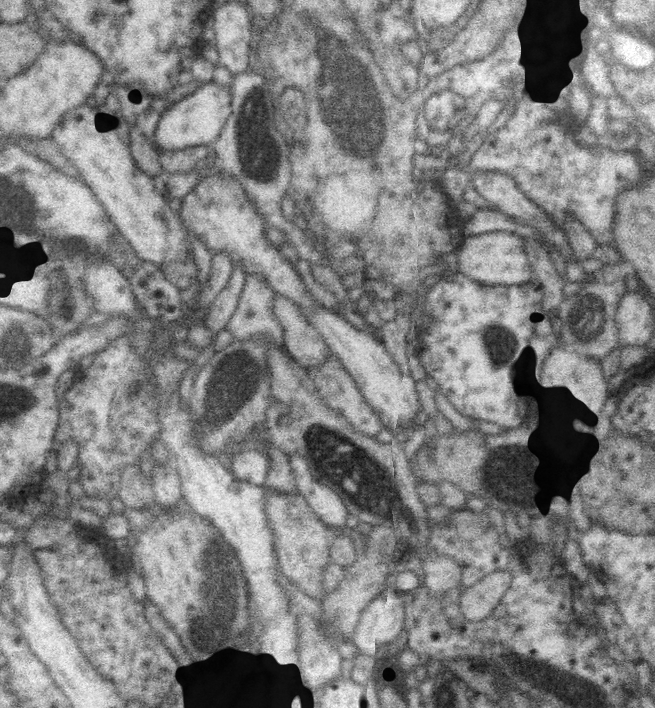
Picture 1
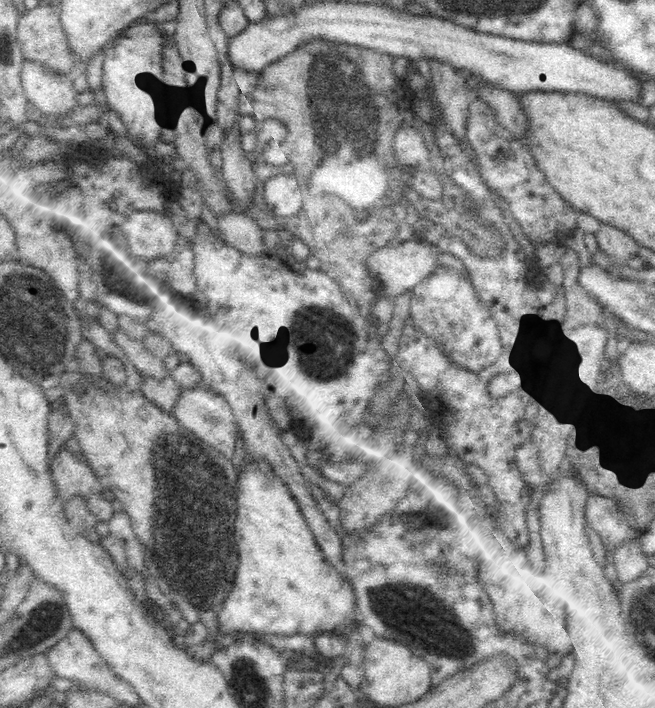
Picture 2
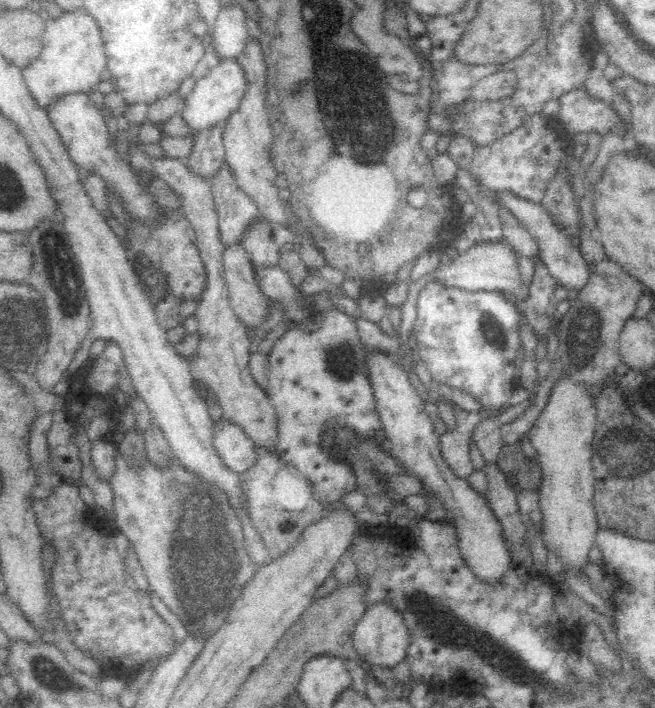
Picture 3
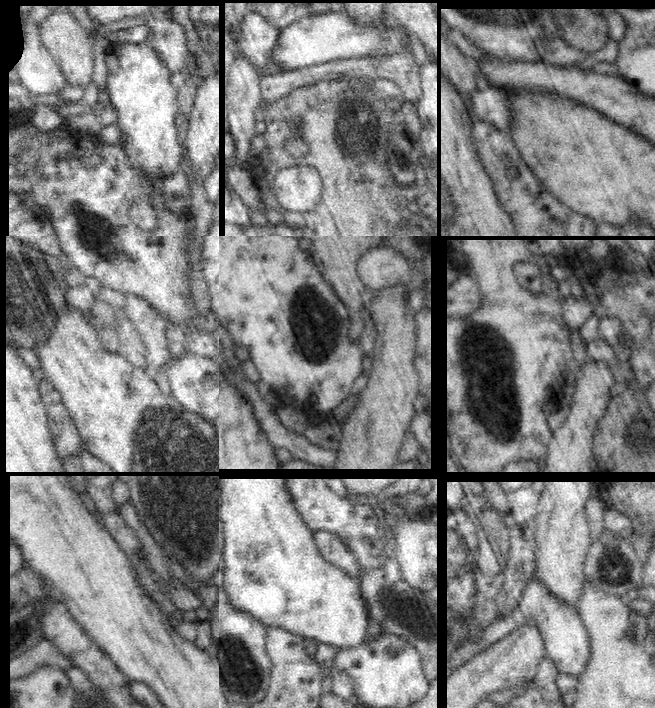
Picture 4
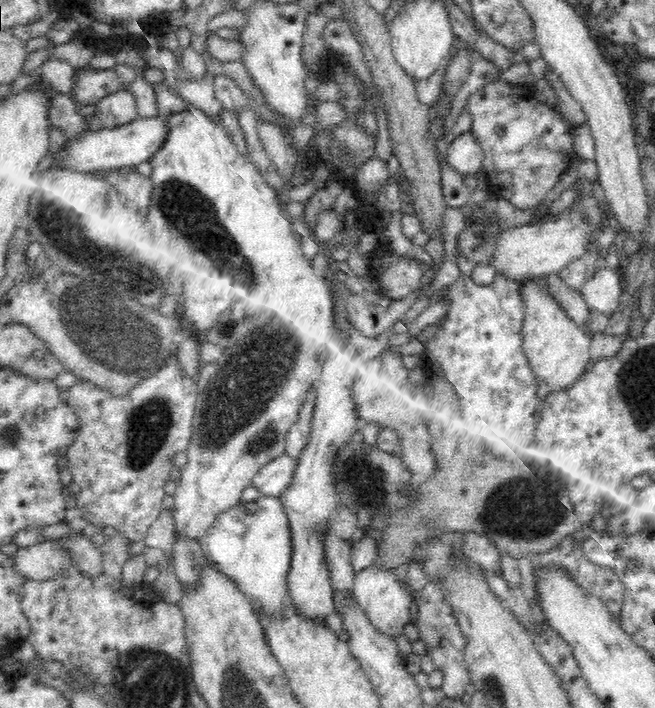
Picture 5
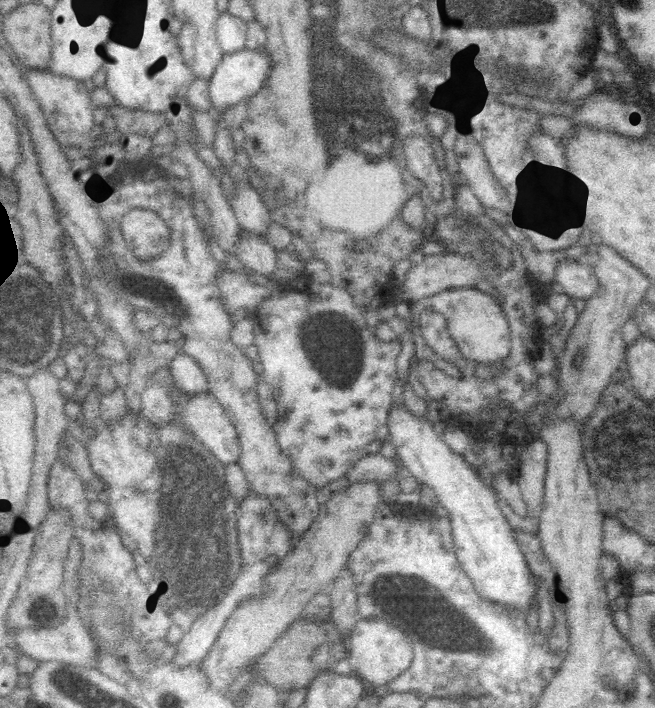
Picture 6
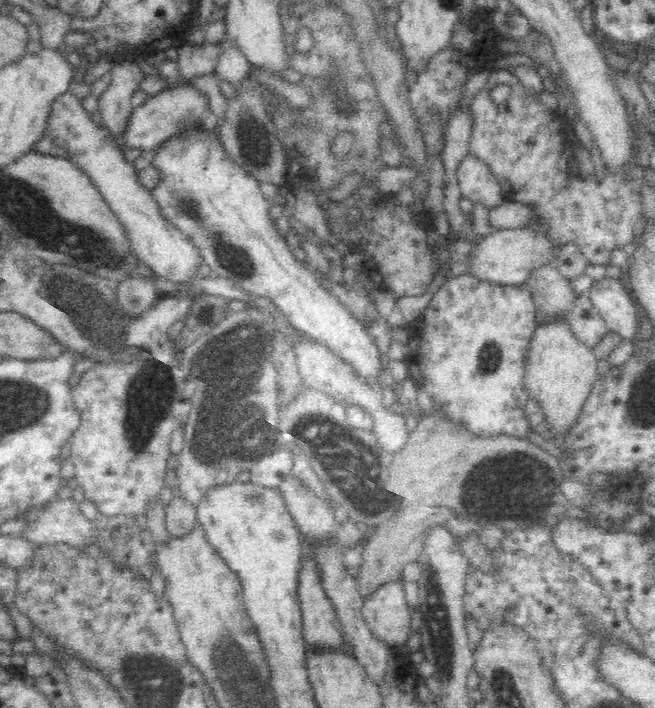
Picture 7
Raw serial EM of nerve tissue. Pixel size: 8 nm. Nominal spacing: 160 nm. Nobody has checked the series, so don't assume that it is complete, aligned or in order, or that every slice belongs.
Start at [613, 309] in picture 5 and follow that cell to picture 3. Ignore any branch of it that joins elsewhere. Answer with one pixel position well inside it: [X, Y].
[641, 351]

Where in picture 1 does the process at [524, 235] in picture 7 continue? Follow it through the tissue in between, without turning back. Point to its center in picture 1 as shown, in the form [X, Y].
[494, 258]

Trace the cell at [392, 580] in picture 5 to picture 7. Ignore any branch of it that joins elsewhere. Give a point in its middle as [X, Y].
[388, 614]

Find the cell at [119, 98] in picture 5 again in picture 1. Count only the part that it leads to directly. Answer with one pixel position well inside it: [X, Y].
[146, 157]

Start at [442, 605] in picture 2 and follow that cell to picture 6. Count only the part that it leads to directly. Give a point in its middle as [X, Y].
[406, 571]

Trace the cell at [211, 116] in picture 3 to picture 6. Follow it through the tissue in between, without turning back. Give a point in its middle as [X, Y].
[241, 75]

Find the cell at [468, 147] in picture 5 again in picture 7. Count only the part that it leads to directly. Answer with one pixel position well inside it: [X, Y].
[477, 183]

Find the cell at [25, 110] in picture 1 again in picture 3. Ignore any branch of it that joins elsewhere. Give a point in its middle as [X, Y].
[74, 55]

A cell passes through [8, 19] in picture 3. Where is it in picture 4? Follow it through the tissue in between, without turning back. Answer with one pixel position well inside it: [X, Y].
[63, 34]

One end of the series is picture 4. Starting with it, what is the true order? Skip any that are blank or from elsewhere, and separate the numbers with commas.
4, 2, 6, 3, 1, 7, 5

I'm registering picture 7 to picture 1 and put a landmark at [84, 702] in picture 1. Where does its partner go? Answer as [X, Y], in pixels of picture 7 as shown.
[94, 700]

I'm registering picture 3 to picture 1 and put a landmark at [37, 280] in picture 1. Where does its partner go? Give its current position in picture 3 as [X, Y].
[37, 273]

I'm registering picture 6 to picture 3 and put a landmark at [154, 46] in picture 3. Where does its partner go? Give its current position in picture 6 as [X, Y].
[154, 46]

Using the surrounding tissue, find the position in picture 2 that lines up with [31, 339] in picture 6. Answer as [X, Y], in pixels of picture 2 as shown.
[41, 352]

